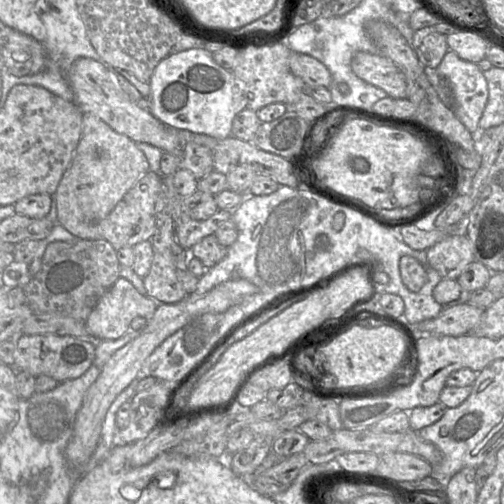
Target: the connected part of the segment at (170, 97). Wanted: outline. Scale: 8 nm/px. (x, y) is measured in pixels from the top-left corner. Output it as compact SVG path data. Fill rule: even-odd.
M192 48L170 53L155 67L149 81L152 102L151 114L176 130L206 134L218 139L231 135L235 116L247 108L244 84L215 62L212 53L204 48Z

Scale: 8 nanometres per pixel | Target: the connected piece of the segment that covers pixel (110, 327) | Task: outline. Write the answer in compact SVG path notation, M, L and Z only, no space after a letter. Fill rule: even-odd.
M119 277L89 314L85 322L87 332L97 339L116 340L130 330L134 318L151 319L157 306L150 297L140 294L129 280Z

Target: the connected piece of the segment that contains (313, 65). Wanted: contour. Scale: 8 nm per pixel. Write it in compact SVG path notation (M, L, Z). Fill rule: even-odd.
M292 52L289 67L294 75L305 82L306 87L329 87L332 83L332 75L328 68L310 55Z

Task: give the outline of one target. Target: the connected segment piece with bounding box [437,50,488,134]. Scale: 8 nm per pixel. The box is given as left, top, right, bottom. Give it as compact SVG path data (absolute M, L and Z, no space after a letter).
M448 50L437 67L452 92L452 110L472 133L479 132L479 121L488 100L488 85L477 63L461 59Z

